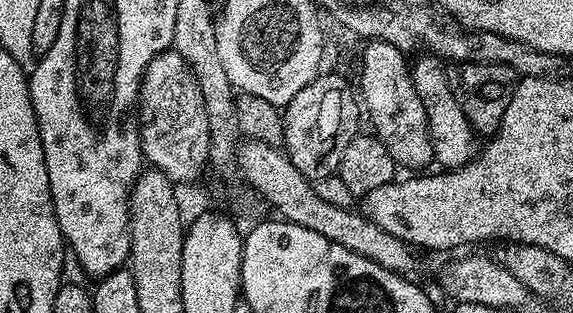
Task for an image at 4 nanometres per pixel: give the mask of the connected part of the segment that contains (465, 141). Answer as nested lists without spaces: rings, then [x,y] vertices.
[[[420,55],[417,61],[411,62],[412,82],[414,91],[418,91],[418,99],[422,99],[422,108],[426,111],[426,123],[430,127],[432,140],[432,156],[437,162],[441,161],[445,170],[451,171],[468,164],[478,153],[477,134],[466,119],[462,107],[458,107],[458,99],[450,91],[448,70],[441,58],[431,55]]]

